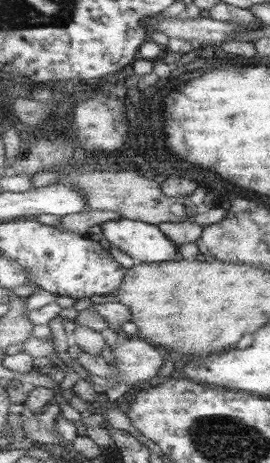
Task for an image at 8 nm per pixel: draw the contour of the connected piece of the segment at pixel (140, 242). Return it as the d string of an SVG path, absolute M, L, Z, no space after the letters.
M118 219L102 223L101 235L137 263L181 259L178 246L157 225Z

